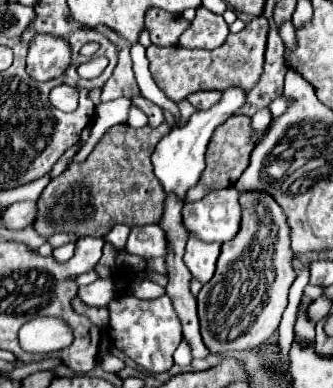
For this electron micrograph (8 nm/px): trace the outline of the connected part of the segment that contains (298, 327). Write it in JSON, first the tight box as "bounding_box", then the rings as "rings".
{"bounding_box":[295,309,315,341],"rings":[[[303,309],[301,317],[299,317],[299,319],[297,319],[297,323],[295,323],[295,333],[297,333],[299,337],[307,337],[307,339],[311,339],[311,341],[313,341],[313,337],[315,337],[315,325],[307,321],[305,309]]]}

